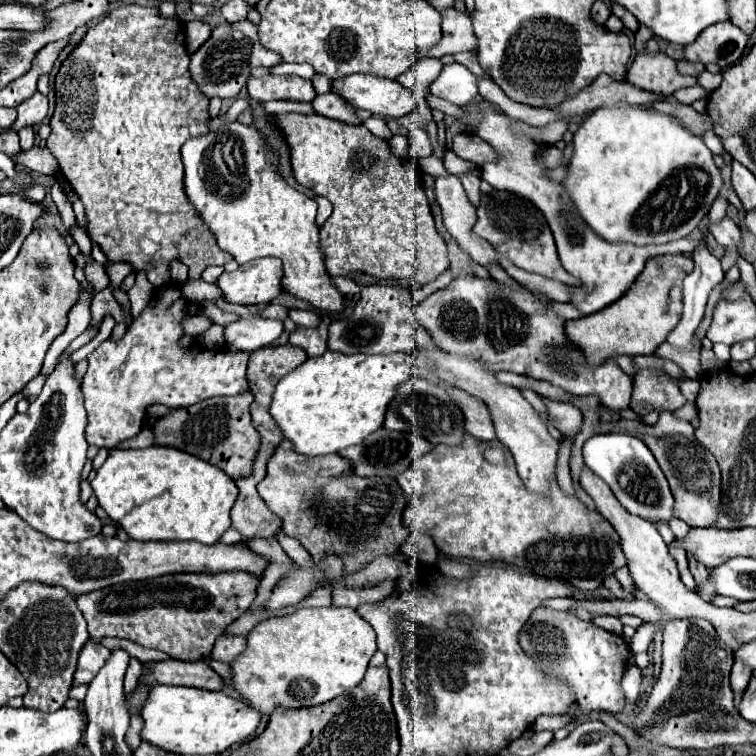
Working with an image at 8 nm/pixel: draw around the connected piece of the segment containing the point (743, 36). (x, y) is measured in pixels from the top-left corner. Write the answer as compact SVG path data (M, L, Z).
M720 22L708 26L696 42L686 46L684 58L690 62L714 62L722 70L730 68L736 64L736 60L742 58L742 52L748 44L748 34L742 32L736 24L732 22Z

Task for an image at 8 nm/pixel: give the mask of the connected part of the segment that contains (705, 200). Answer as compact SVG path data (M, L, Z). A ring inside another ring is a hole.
M618 102L594 110L574 134L574 154L568 164L570 172L562 182L572 194L580 216L608 242L632 244L666 244L692 234L700 220L710 212L724 180L714 164L714 154L700 136L686 130L676 118L656 114L642 106Z

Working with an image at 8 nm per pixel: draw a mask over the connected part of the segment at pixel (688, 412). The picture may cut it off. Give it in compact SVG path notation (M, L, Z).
M687 402L682 408L676 410L674 415L679 419L691 422L694 417L698 416L698 413L696 403Z

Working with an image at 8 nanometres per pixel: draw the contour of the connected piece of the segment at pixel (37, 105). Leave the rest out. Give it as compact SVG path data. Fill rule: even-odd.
M36 92L28 100L18 104L18 118L12 124L12 128L20 130L22 126L40 124L46 118L46 112L48 112L48 98L40 92Z

